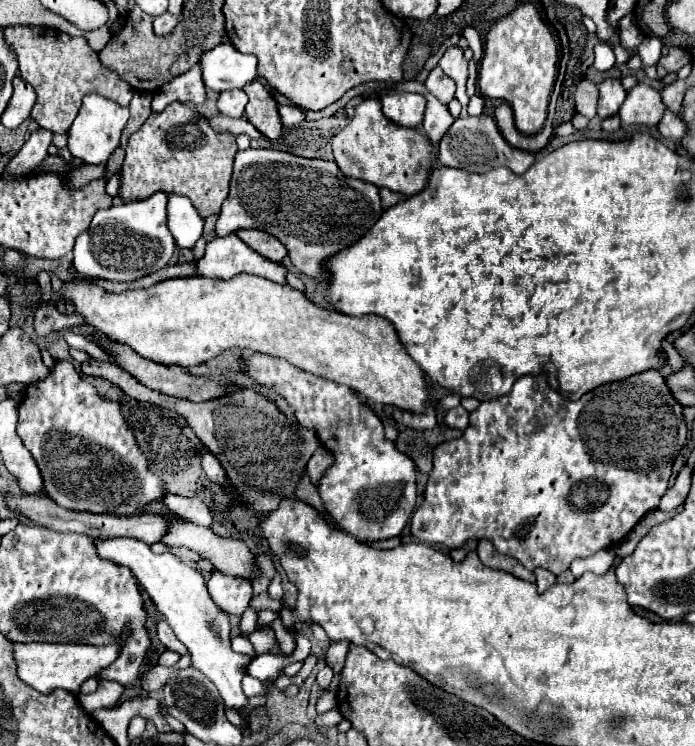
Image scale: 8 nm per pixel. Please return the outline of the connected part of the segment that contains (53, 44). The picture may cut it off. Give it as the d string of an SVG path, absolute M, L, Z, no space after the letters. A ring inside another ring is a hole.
M10 26L4 28L6 42L16 50L20 76L34 86L38 100L32 108L32 118L54 134L64 134L72 126L82 98L88 94L100 94L122 106L128 106L134 90L116 72L104 68L98 54L86 44L84 38L72 38L68 34L56 34L56 30L42 26Z

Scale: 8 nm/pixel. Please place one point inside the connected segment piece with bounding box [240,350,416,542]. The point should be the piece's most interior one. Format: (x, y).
(369, 490)

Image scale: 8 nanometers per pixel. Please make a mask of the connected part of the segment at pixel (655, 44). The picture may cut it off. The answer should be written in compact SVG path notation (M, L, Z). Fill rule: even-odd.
M646 36L644 42L638 46L638 56L642 58L644 66L654 66L660 58L660 50L662 50L662 42L656 36Z

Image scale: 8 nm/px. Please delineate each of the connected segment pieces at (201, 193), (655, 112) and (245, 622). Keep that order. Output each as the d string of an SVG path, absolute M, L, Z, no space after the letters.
M182 102L168 104L162 112L152 114L138 132L128 140L126 160L122 164L120 196L136 200L152 196L152 192L174 192L192 200L200 216L218 214L228 196L234 154L238 152L232 134L214 132L208 118Z
M640 82L628 92L628 98L622 104L618 116L622 120L622 128L632 128L632 126L654 128L662 120L664 112L666 112L666 104L662 102L660 92Z
M248 608L244 614L242 614L242 620L240 620L240 636L244 638L250 638L250 634L256 630L256 610L254 608Z

